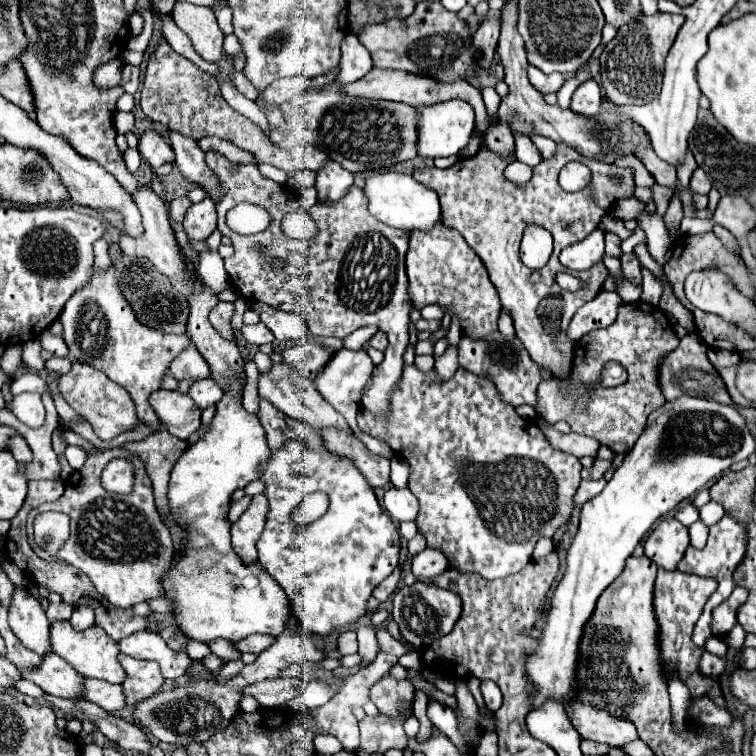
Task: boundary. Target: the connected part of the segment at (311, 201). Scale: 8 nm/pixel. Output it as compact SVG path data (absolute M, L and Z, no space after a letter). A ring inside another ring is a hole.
M315 187L303 190L299 196L300 204L308 209L317 203L317 190Z

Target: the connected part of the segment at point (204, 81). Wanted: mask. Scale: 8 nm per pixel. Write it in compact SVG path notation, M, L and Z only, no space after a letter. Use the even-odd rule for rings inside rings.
M164 38L158 42L156 50L148 60L144 86L140 92L140 106L150 120L166 124L170 130L186 134L188 138L198 140L202 136L218 136L242 150L254 152L256 158L260 158L260 162L268 162L278 168L290 170L290 154L276 148L262 134L258 124L230 108L220 94L216 78L204 70L196 70L196 64L184 56L178 56Z

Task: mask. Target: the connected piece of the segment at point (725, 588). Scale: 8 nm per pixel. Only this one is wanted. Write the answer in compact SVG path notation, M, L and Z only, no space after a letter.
M724 514L720 522L712 524L710 526L710 534L708 534L708 542L702 550L694 548L694 546L688 546L684 558L680 560L678 564L678 570L686 572L686 574L698 574L698 576L714 576L718 580L718 588L716 592L710 596L710 600L706 602L704 606L704 612L700 616L700 620L696 622L694 626L694 632L692 632L692 642L696 646L704 646L706 640L712 636L712 610L722 604L730 594L732 590L736 588L736 580L734 580L734 572L736 568L740 566L744 554L746 554L746 548L748 548L748 532L746 532L746 526L740 524L736 518L732 518L730 514Z

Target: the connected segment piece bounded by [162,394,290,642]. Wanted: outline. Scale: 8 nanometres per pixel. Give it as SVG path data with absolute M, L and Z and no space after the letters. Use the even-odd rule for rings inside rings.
M224 394L224 398L216 406L216 414L210 430L192 446L184 450L172 470L170 486L168 486L168 512L172 514L172 522L184 530L184 550L176 552L168 574L162 578L164 598L172 602L172 614L178 628L198 642L214 642L218 638L226 638L230 642L240 642L250 634L268 634L278 636L284 630L286 618L290 616L290 602L276 586L276 580L268 576L260 562L244 564L242 558L232 550L230 542L230 500L236 488L246 486L248 482L258 478L258 464L268 460L272 452L268 450L268 442L264 442L264 428L260 420L248 414L238 396Z

